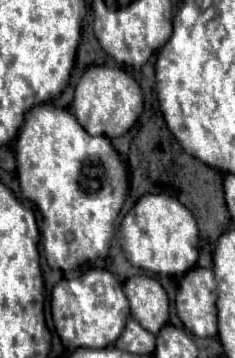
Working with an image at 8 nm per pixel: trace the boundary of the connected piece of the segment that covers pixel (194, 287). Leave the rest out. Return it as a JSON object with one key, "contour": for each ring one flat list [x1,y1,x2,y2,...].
{"contour":[[196,266,180,280,176,312,194,336,216,336,216,280,210,268]]}

